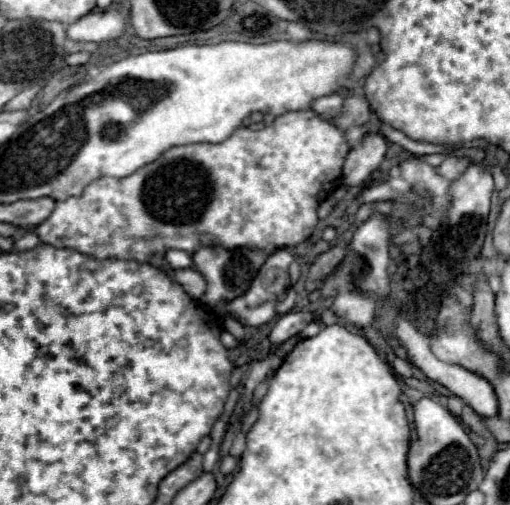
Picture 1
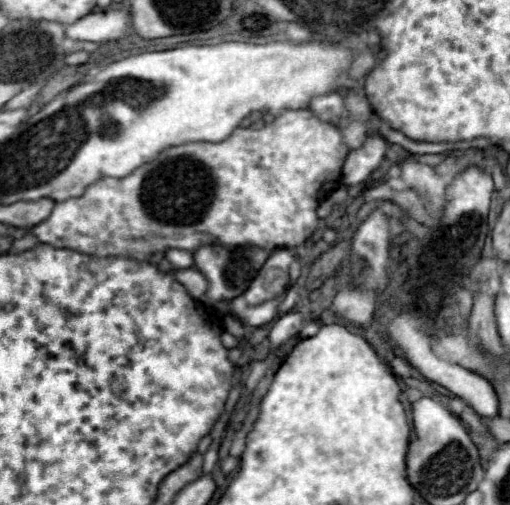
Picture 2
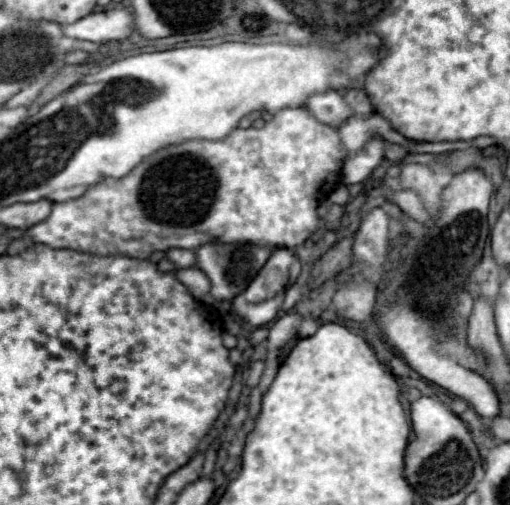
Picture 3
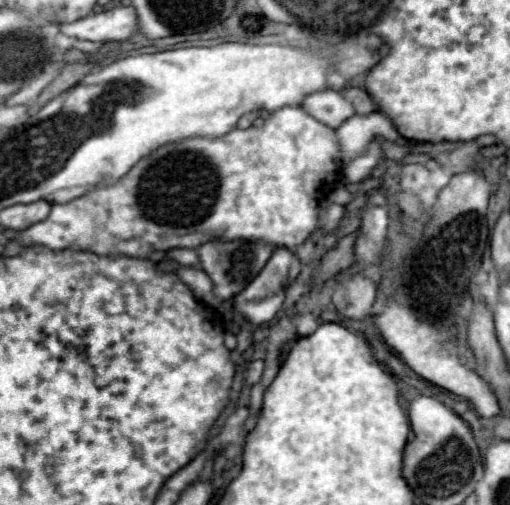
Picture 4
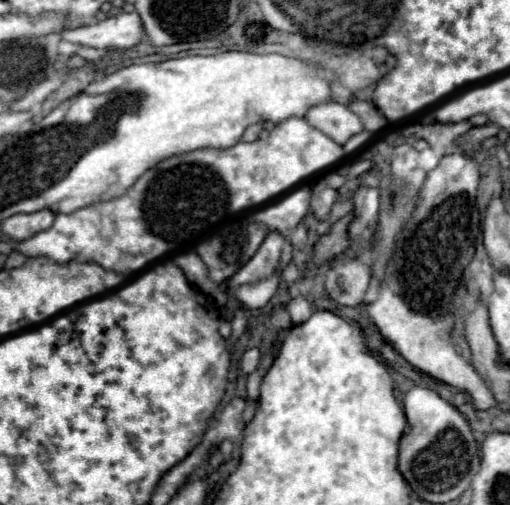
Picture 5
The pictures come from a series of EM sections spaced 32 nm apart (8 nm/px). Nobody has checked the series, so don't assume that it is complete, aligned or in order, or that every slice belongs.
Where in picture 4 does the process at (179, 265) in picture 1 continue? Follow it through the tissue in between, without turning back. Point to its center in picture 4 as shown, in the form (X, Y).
(185, 257)

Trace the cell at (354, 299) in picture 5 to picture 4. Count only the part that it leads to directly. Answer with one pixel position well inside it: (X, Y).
(354, 300)

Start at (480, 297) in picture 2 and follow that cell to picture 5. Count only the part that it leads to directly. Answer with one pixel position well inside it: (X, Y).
(502, 383)

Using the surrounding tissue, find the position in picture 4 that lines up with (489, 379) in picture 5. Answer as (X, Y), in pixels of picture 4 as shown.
(493, 387)

